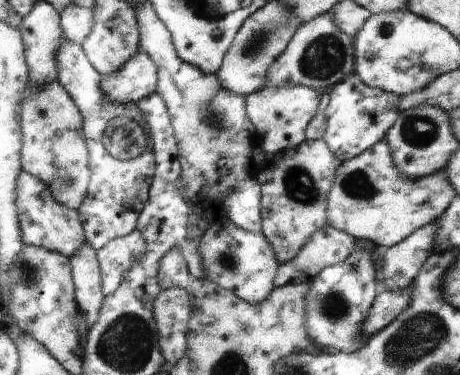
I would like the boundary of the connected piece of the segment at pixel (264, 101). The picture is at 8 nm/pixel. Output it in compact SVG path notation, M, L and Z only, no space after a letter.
M267 85L247 97L246 113L263 138L265 153L271 156L299 147L305 139L305 130L319 108L319 91L304 85L271 87Z

